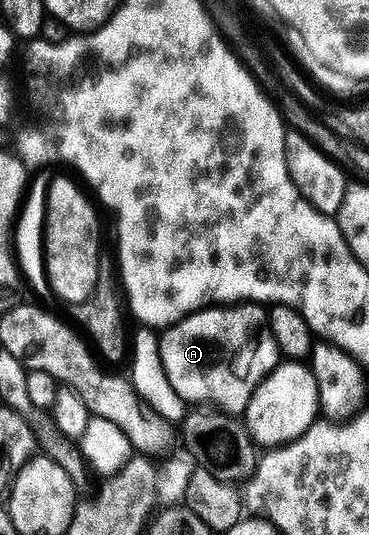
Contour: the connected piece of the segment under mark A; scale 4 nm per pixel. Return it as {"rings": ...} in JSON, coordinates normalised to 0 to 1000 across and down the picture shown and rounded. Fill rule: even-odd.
{"rings":[[[691,564],[580,568],[531,579],[431,624],[431,665],[463,725],[507,755],[564,755],[604,774],[661,776],[702,716],[764,667],[715,570]]]}

